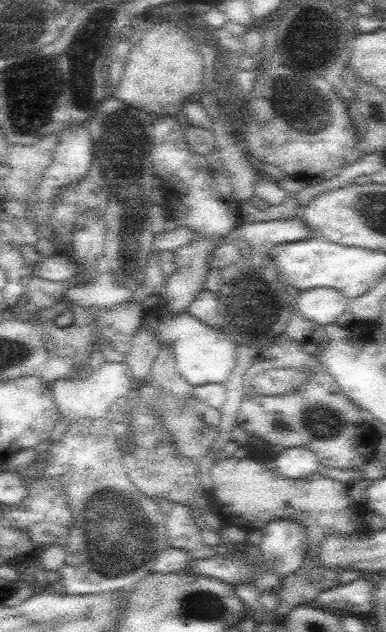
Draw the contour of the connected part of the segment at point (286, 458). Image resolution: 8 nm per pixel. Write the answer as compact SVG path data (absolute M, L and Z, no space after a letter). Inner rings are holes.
M304 447L287 448L272 462L272 466L290 480L307 478L321 468L317 454Z

